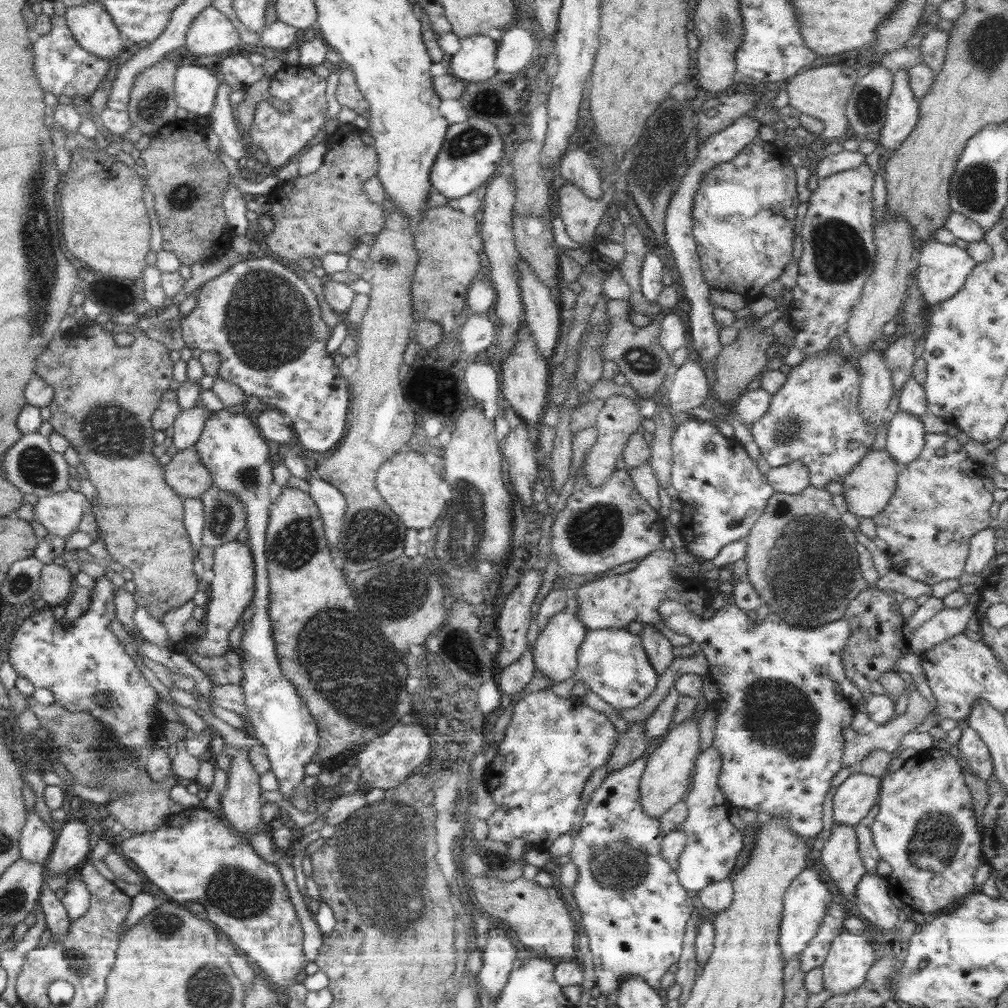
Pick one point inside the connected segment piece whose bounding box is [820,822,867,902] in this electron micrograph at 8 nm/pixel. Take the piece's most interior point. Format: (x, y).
(840, 858)

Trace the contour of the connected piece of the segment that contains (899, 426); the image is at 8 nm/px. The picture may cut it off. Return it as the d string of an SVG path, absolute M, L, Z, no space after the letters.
M900 410L893 415L888 424L885 450L898 468L906 467L920 456L925 434L922 420Z

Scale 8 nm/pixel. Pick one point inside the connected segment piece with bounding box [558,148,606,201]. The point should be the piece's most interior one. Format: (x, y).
(575, 166)

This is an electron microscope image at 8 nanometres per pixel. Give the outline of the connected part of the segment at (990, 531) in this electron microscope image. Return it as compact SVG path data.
M991 527L978 531L970 539L970 552L964 568L966 573L980 573L988 566L988 561L996 553L996 540L996 529Z

